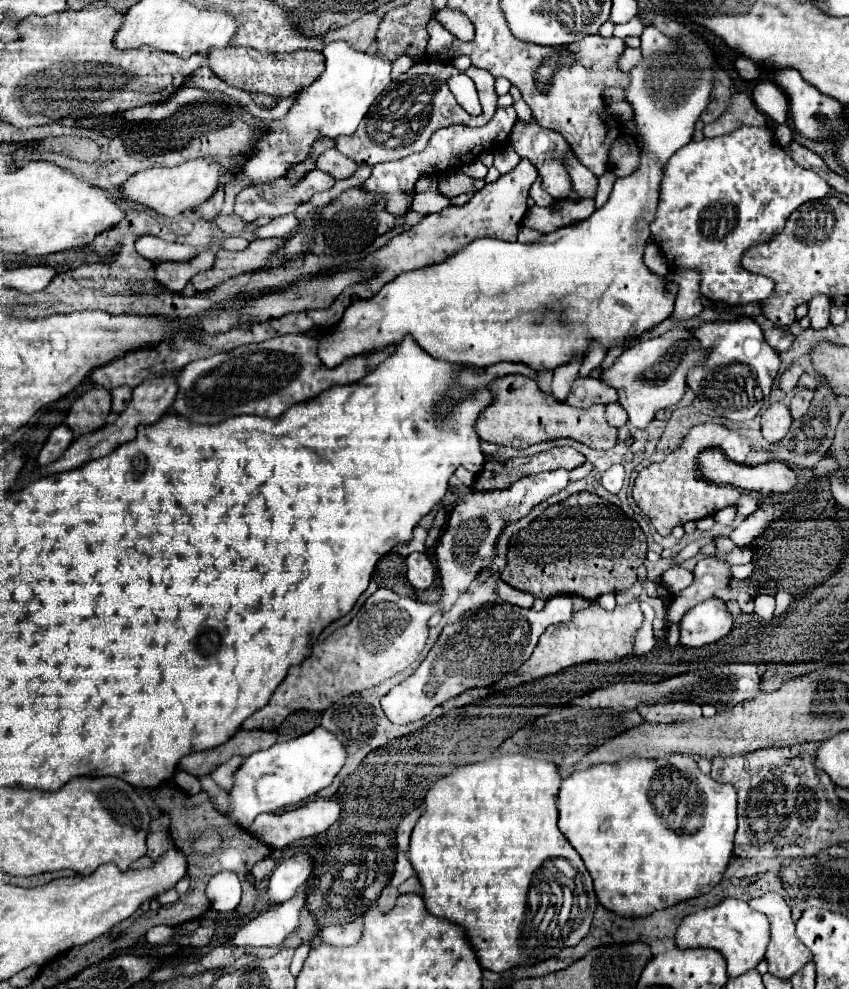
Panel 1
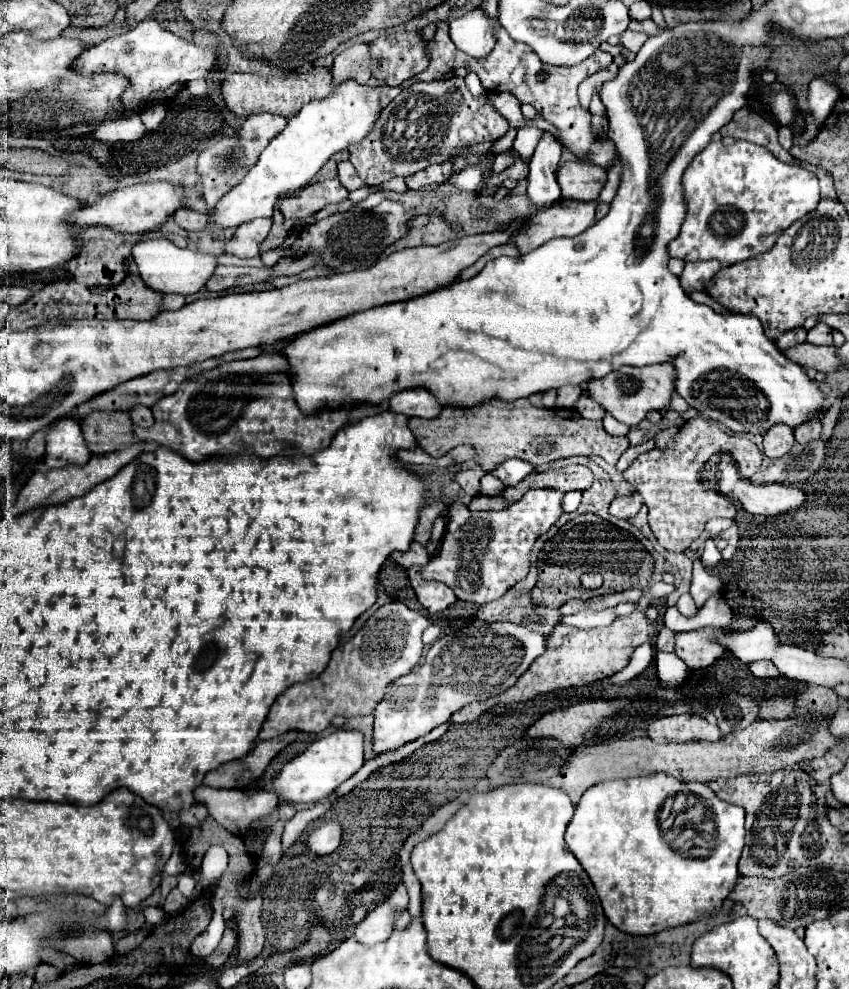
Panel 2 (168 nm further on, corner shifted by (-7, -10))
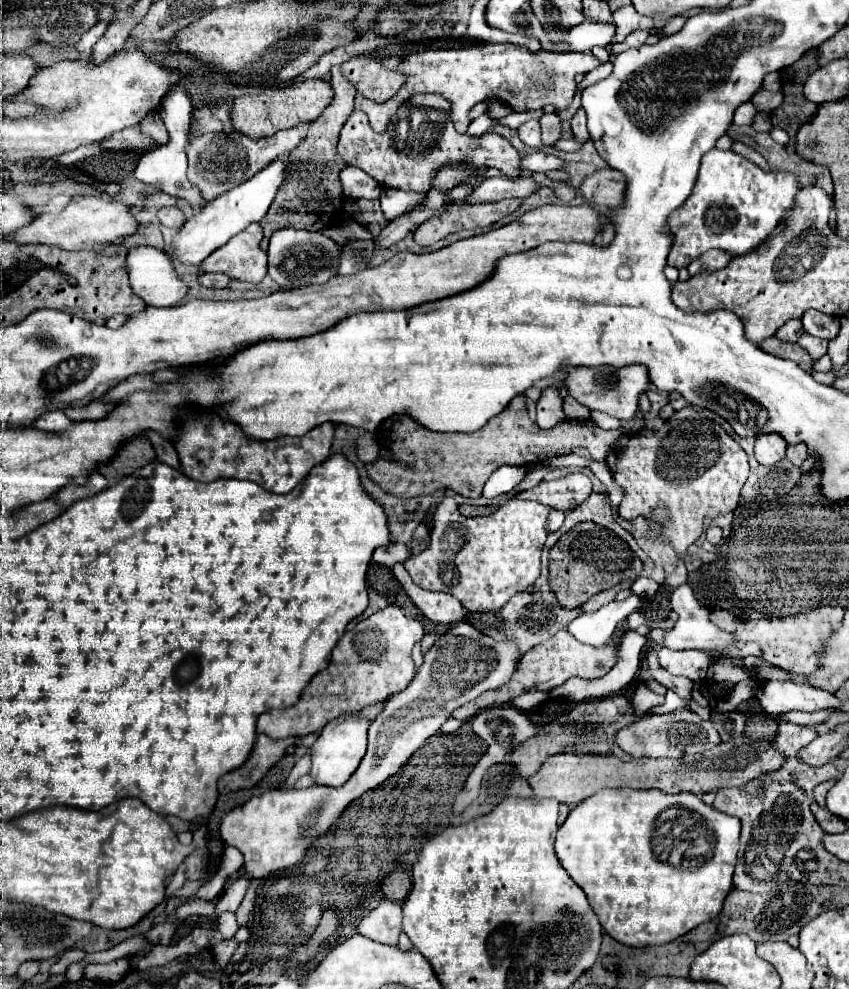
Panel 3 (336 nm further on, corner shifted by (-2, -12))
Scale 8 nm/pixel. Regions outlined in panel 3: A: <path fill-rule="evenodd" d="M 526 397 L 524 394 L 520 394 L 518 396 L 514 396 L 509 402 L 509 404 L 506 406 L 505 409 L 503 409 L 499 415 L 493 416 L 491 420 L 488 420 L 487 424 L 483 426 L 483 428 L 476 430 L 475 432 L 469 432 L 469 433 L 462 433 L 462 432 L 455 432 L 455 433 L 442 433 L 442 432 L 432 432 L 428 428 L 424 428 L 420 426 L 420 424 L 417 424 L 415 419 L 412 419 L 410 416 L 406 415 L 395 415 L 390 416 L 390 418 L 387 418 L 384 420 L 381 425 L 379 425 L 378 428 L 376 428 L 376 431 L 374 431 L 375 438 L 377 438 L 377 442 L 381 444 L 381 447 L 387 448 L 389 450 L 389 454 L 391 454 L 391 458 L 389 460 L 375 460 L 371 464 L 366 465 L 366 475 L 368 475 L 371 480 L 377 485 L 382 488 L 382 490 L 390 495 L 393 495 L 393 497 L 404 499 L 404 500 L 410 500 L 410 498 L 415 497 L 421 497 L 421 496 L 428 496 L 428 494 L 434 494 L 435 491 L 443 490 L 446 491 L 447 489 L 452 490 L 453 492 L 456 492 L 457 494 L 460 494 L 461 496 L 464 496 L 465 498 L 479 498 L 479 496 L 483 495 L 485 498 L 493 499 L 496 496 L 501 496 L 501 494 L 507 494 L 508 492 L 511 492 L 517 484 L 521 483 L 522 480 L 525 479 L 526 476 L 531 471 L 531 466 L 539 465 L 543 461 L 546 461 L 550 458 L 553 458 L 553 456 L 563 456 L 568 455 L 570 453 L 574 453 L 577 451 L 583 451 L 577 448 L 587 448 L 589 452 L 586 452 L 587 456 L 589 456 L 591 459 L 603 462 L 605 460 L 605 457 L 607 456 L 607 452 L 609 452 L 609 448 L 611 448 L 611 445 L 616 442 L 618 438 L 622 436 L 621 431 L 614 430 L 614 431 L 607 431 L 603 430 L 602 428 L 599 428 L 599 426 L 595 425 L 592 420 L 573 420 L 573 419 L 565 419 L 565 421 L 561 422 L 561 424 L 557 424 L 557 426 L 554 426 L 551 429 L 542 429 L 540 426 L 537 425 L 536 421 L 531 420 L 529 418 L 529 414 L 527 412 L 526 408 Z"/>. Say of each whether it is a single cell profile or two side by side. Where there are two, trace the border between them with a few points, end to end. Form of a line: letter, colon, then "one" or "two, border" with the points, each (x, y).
A: two, border (530, 467), (525, 465), (500, 465), (488, 476), (481, 490), (482, 494)

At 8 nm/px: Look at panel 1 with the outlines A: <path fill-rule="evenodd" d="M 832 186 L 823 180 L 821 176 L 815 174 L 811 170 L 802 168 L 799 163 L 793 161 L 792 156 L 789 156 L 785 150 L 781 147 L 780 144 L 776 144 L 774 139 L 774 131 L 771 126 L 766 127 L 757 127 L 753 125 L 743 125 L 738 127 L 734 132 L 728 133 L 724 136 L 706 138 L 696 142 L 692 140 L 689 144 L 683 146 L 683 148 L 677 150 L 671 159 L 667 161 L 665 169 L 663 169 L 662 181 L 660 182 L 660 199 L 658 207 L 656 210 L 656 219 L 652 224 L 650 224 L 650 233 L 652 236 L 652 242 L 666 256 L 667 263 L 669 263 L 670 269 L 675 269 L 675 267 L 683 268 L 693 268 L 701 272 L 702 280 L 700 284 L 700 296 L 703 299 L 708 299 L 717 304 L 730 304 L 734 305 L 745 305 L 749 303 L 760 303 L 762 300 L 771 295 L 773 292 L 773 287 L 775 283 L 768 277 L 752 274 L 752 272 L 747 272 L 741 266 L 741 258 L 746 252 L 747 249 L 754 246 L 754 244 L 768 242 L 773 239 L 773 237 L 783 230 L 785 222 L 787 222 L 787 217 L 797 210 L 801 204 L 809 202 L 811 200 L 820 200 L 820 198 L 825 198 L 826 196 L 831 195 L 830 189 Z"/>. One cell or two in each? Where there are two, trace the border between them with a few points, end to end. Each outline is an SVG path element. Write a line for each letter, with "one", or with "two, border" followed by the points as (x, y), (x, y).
A: one

